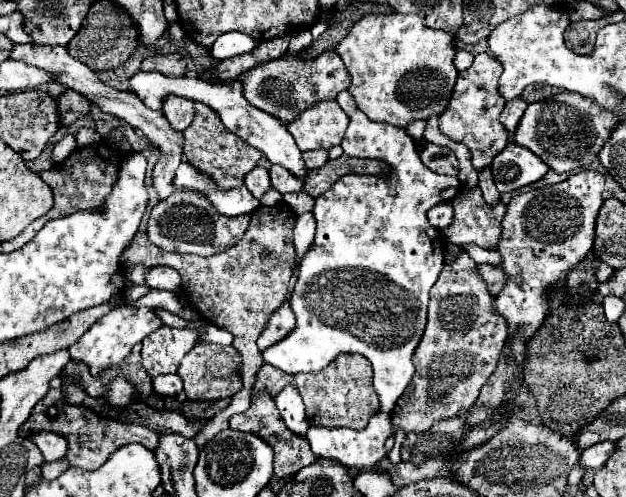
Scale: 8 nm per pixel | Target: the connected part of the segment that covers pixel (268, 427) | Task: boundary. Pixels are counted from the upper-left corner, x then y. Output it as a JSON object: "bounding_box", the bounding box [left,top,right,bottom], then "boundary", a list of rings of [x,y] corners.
{"bounding_box":[230,391,318,479],"boundary":[[[260,391],[254,399],[252,399],[252,405],[248,411],[232,417],[230,421],[230,427],[236,429],[236,431],[242,431],[242,433],[256,433],[260,439],[264,439],[272,449],[274,449],[274,475],[278,479],[284,479],[284,477],[292,477],[294,473],[298,473],[302,467],[318,461],[318,457],[312,453],[310,445],[308,445],[308,439],[304,435],[298,435],[298,433],[292,433],[278,409],[276,409],[276,403],[272,399],[272,395],[268,391]]]}

